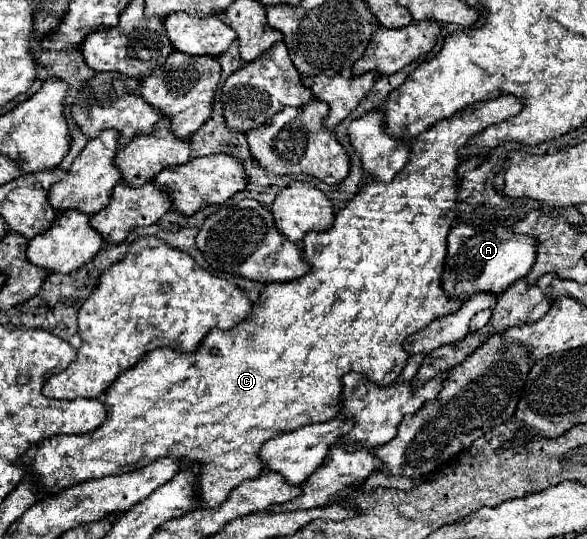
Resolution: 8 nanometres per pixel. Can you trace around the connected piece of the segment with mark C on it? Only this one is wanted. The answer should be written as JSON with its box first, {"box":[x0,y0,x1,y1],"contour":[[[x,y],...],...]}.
{"box":[22,95,522,507],"contour":[[[500,95],[500,97],[490,99],[490,101],[474,103],[466,109],[458,111],[456,115],[438,121],[436,125],[432,125],[424,133],[420,133],[412,141],[412,153],[410,153],[410,159],[408,159],[406,167],[388,185],[378,181],[378,179],[368,179],[368,183],[346,203],[346,207],[336,213],[334,225],[328,231],[322,231],[322,233],[310,231],[310,233],[306,233],[306,237],[304,237],[304,257],[310,263],[310,273],[306,273],[304,277],[300,277],[296,281],[268,283],[264,287],[260,299],[252,305],[250,317],[246,317],[242,323],[238,323],[236,327],[232,327],[228,331],[212,329],[202,339],[202,345],[198,345],[198,349],[192,351],[192,353],[184,353],[184,351],[170,349],[170,347],[160,347],[160,349],[154,349],[154,351],[146,353],[140,359],[140,363],[136,363],[132,369],[120,373],[118,379],[110,385],[110,389],[106,391],[106,401],[104,401],[106,413],[108,413],[106,421],[98,429],[94,429],[92,433],[58,435],[58,437],[50,437],[50,439],[42,441],[42,445],[34,445],[34,449],[30,449],[30,453],[26,453],[26,457],[22,461],[26,461],[26,465],[30,467],[30,475],[38,477],[40,491],[42,493],[56,493],[60,489],[72,487],[72,485],[88,481],[88,479],[98,479],[98,477],[104,477],[104,475],[118,475],[118,473],[134,471],[134,469],[140,469],[142,465],[152,463],[156,457],[172,455],[172,457],[180,457],[188,463],[202,463],[202,475],[200,475],[200,501],[202,501],[202,507],[218,507],[222,501],[226,501],[230,491],[236,489],[240,483],[256,479],[264,473],[264,463],[260,459],[260,449],[268,439],[272,439],[280,433],[296,431],[296,429],[300,429],[304,425],[310,425],[310,423],[330,421],[340,413],[340,409],[342,409],[342,375],[344,373],[350,373],[350,371],[362,373],[378,385],[388,385],[388,383],[396,381],[400,377],[402,369],[406,367],[408,357],[410,357],[410,353],[406,353],[406,349],[404,349],[406,337],[410,337],[410,333],[416,333],[418,329],[426,327],[436,317],[454,313],[464,303],[460,297],[448,295],[442,287],[442,273],[444,273],[444,261],[446,261],[446,235],[450,231],[450,225],[456,219],[456,205],[458,205],[458,193],[460,193],[460,183],[456,181],[456,171],[462,163],[460,149],[464,149],[468,145],[468,141],[472,137],[476,137],[478,133],[482,133],[486,127],[490,127],[498,121],[506,121],[506,119],[518,115],[520,111],[522,111],[522,99],[520,97]]]}

